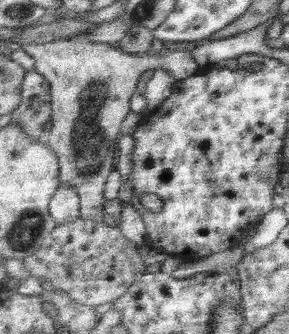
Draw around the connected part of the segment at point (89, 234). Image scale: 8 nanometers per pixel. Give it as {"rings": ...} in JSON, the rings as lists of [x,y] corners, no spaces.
{"rings":[[[79,218],[58,225],[39,252],[24,258],[24,264],[31,276],[44,277],[53,286],[67,291],[77,302],[87,306],[101,306],[123,298],[149,272],[149,265],[141,257],[140,248],[124,236],[119,226]]]}

